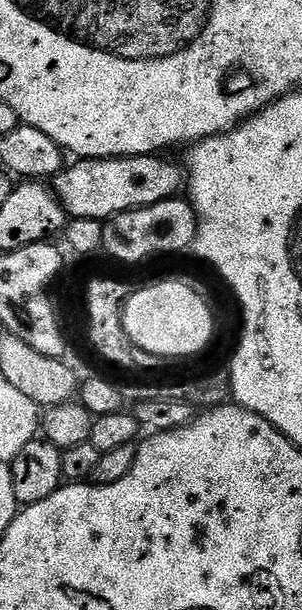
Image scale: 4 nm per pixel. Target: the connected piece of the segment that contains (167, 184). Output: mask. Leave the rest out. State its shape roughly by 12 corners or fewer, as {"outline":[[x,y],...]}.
{"outline":[[161,155],[85,158],[53,177],[67,217],[175,199],[184,172]]}

